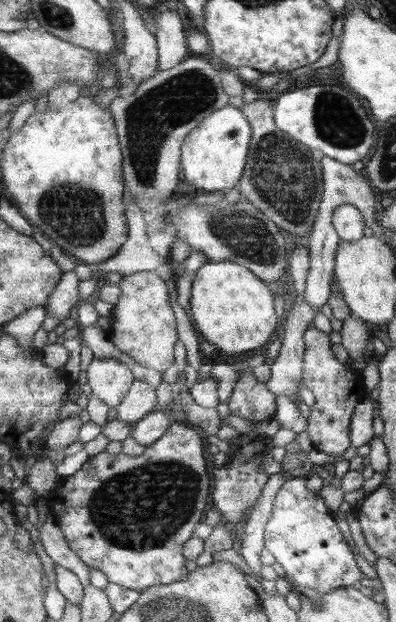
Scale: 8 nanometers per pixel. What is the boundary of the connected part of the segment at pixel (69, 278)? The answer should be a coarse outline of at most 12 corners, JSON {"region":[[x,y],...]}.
{"region":[[63,273],[44,305],[60,321],[82,302],[80,277]]}

